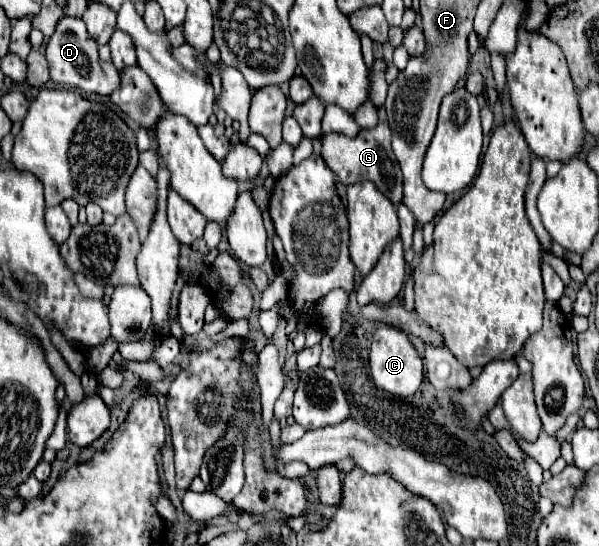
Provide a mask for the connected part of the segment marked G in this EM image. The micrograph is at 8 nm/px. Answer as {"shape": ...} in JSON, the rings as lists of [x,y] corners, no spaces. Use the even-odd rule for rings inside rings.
{"shape":[[[384,109],[378,111],[378,125],[374,129],[366,129],[360,131],[358,137],[350,139],[346,135],[340,133],[331,133],[322,136],[322,159],[326,161],[326,165],[336,173],[338,181],[342,185],[354,185],[358,181],[372,181],[380,193],[384,193],[388,199],[392,199],[394,205],[402,203],[402,171],[398,165],[398,159],[392,151],[390,145],[390,127],[386,121],[386,113]]]}

